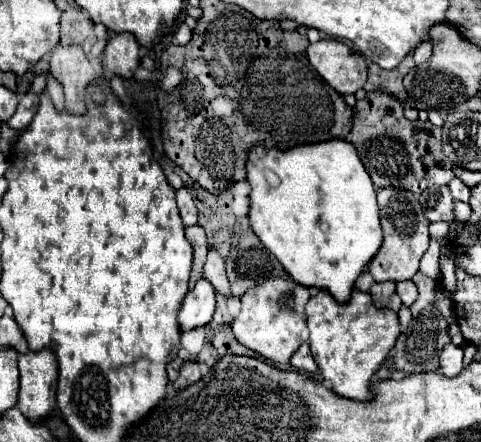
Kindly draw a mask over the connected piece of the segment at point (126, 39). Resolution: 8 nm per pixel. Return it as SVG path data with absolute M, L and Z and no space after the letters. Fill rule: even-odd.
M116 34L112 40L108 40L102 52L102 68L106 80L112 76L130 80L138 64L140 64L140 46L132 34Z

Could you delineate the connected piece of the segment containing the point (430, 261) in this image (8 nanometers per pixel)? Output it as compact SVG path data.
M436 240L430 242L430 248L426 250L426 254L420 260L420 272L428 274L428 276L436 276L436 278L440 276L440 264L438 264L440 248L442 248L442 244L438 244Z

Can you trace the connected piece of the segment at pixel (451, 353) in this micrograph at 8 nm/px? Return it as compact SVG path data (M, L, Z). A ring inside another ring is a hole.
M452 342L444 346L442 354L440 354L440 374L452 378L458 376L462 372L464 364L462 364L462 348L454 346Z

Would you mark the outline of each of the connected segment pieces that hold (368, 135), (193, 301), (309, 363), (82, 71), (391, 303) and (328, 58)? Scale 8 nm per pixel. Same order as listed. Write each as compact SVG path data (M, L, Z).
M376 90L354 106L350 142L356 146L376 188L402 188L422 192L428 186L442 186L454 178L452 162L442 152L442 132L430 122L410 122L402 114L404 106L392 94Z
M200 278L194 290L186 294L182 310L178 314L182 332L206 326L214 316L214 306L216 306L216 290L206 278Z
M304 342L304 344L302 344L298 350L296 350L296 354L292 356L290 364L292 364L294 368L298 368L298 370L308 372L308 374L314 374L314 372L318 370L318 366L316 366L314 358L310 356L310 346L308 346L306 342Z
M60 44L50 58L50 72L64 86L66 110L70 114L86 114L84 90L90 82L88 78L100 78L100 74L92 68L84 50L80 46L64 48Z
M376 282L376 284L372 284L370 296L372 296L376 308L388 308L388 310L398 312L400 306L402 306L402 302L400 302L400 298L396 294L396 284L392 284L392 282L384 282L384 284Z
M320 40L308 46L308 60L314 70L342 96L354 94L364 86L368 66L366 58L340 40Z

